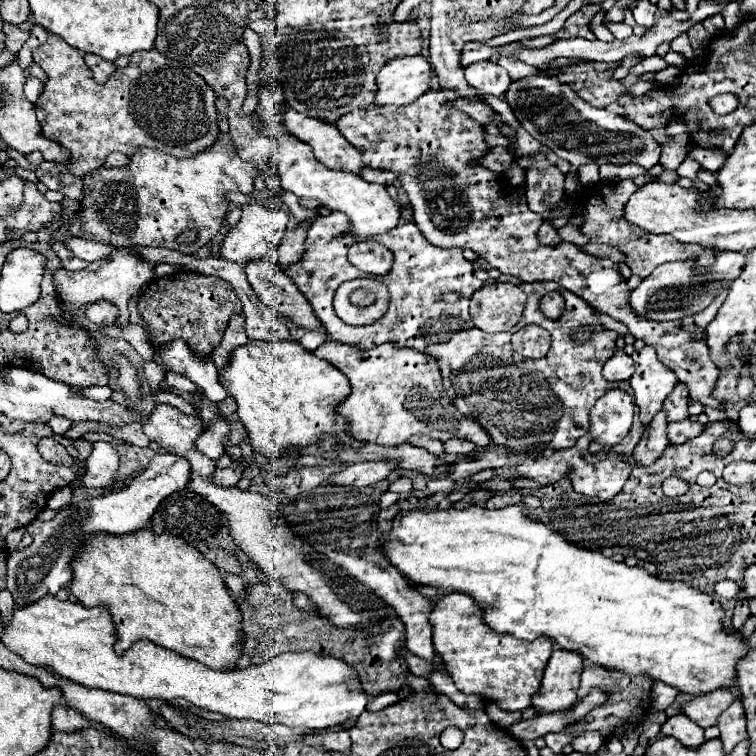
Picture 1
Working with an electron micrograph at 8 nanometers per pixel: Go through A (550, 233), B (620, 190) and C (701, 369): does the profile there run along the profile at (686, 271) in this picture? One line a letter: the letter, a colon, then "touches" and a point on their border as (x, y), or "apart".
A: apart
B: touches (694, 263)
C: touches (658, 321)

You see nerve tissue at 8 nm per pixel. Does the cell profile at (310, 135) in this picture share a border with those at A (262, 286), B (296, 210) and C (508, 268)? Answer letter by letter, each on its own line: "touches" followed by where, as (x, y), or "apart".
A: apart
B: apart
C: touches (350, 143)

